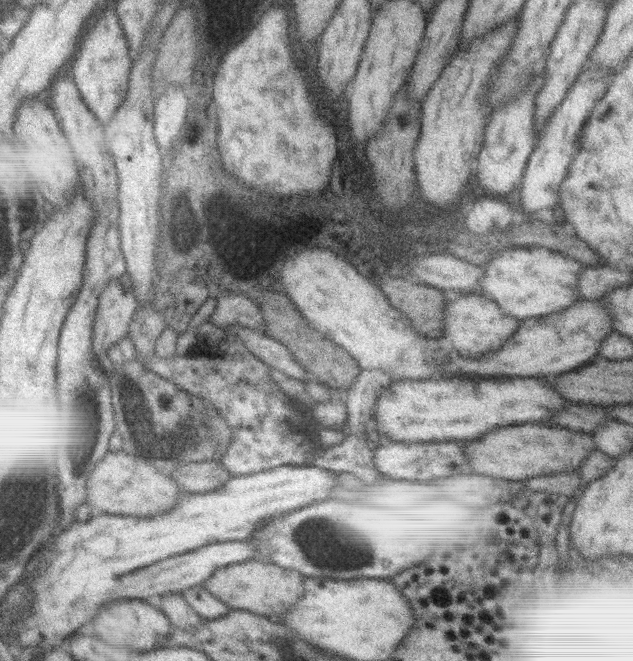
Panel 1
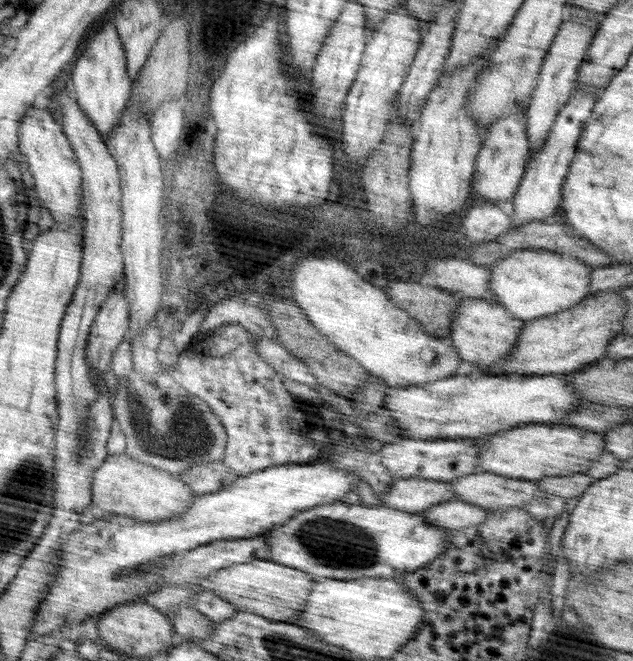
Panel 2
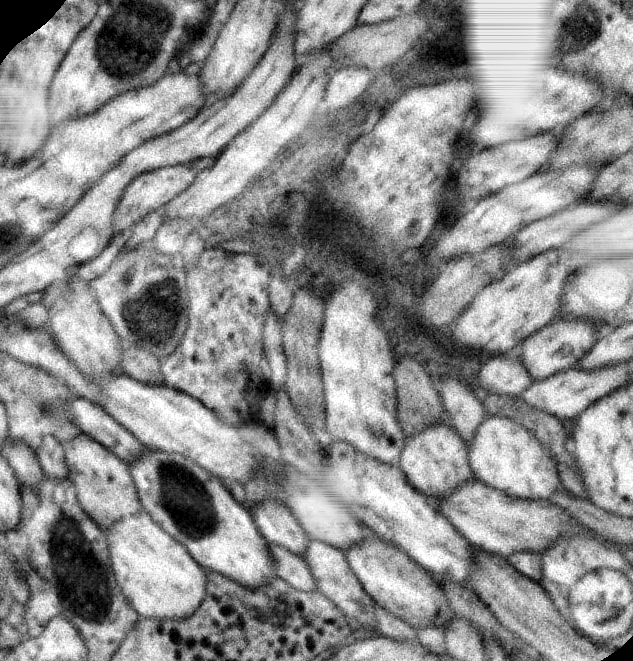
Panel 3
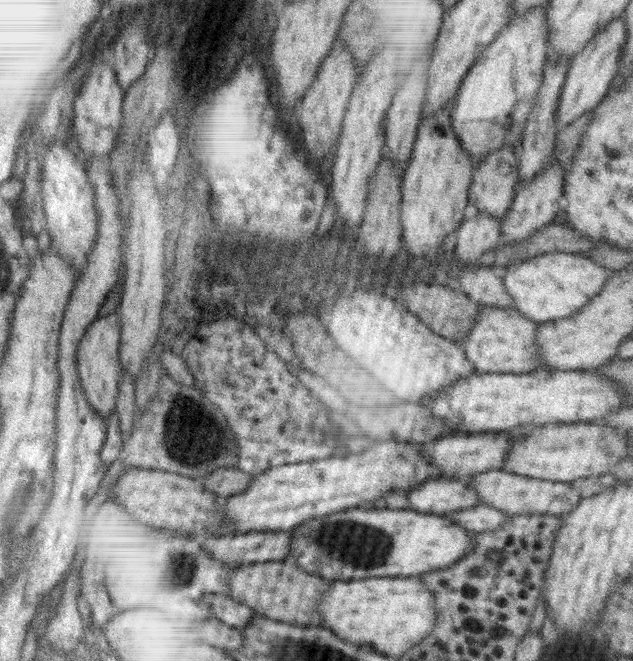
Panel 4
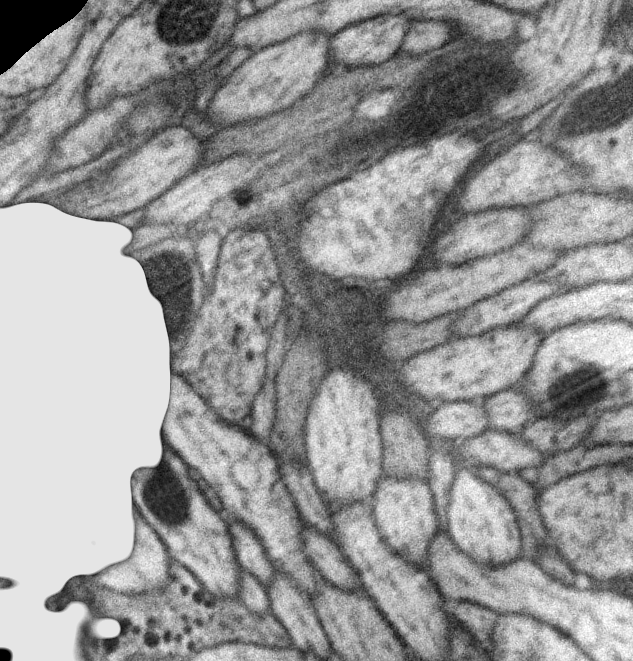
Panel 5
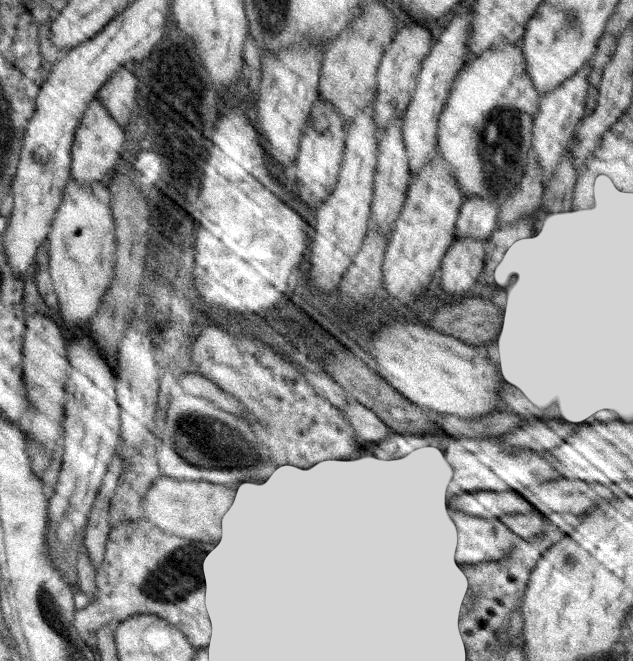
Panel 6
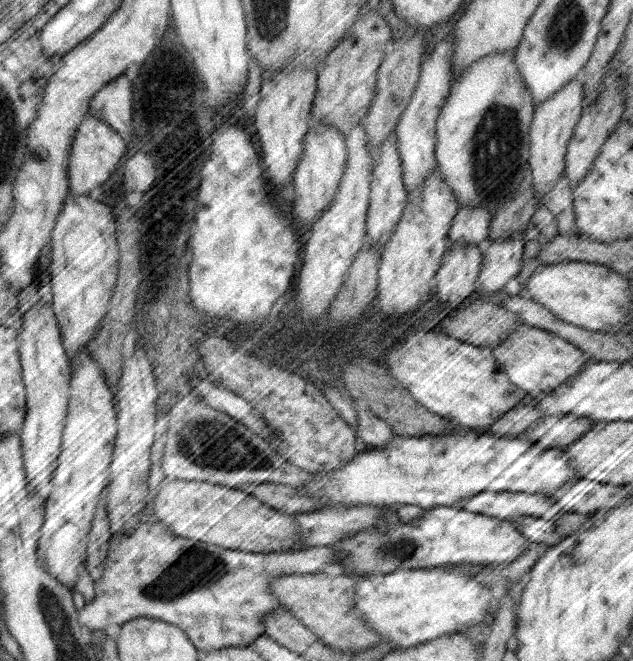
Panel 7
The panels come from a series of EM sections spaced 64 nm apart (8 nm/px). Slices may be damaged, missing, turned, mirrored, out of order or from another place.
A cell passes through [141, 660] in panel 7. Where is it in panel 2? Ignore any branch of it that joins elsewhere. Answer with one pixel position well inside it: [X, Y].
[138, 630]

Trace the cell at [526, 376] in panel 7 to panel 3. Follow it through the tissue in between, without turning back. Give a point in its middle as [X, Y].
[435, 461]

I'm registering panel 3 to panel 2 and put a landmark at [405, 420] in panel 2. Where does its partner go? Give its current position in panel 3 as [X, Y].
[316, 456]

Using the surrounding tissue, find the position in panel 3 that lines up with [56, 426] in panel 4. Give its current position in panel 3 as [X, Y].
[65, 214]

